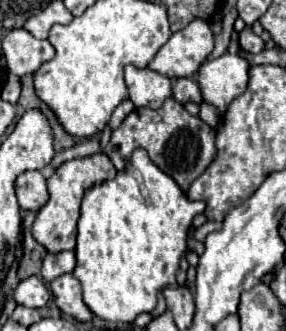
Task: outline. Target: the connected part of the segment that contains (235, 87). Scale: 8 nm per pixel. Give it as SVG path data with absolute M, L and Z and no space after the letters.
M224 54L204 62L198 70L198 86L204 102L214 104L222 116L226 106L246 90L248 68L248 62L238 54Z

